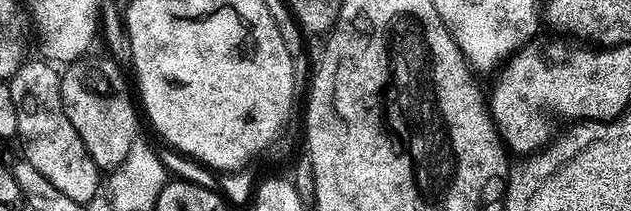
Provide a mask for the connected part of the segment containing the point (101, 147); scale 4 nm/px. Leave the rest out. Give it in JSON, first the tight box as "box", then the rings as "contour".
{"box":[58,58,139,169],"contour":[[[79,58],[62,68],[58,82],[59,97],[63,112],[69,117],[73,129],[77,129],[77,137],[81,137],[89,157],[93,157],[100,169],[112,169],[123,161],[130,147],[136,144],[135,130],[139,127],[139,119],[135,116],[137,103],[132,88],[130,91],[123,80],[124,72],[112,58],[89,58]]]}

